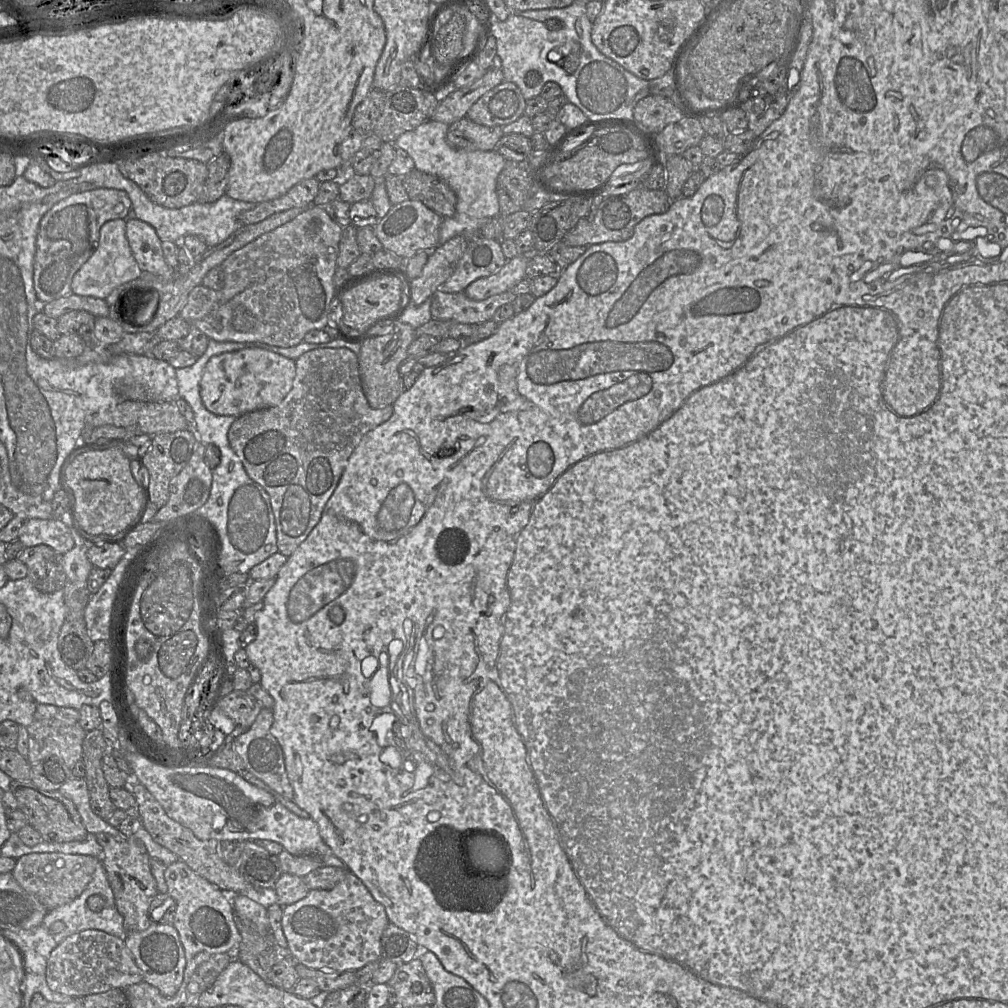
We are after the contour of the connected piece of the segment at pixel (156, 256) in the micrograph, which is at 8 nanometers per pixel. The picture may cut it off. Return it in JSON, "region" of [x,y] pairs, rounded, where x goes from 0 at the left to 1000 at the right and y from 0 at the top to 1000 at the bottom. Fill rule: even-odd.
{"region":[[[136,216],[125,219],[125,235],[131,252],[142,271],[174,273],[163,257],[160,238],[154,227]]]}

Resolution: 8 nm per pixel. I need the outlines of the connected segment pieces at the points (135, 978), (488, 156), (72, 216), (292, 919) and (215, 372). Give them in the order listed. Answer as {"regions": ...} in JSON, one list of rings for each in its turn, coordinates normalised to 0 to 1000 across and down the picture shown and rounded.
{"regions":[[[[88,922],[64,931],[50,945],[46,960],[48,979],[56,984],[71,989],[105,984],[112,980],[123,981],[142,973],[142,966],[122,932],[100,923]]],[[[426,119],[409,130],[398,133],[391,144],[400,148],[410,158],[416,170],[439,178],[453,195],[452,211],[471,216],[490,216],[496,214],[492,181],[502,159],[492,149],[464,150],[449,148],[442,140],[445,124]]],[[[96,187],[78,190],[56,201],[42,215],[33,260],[33,282],[40,302],[71,292],[71,277],[96,247],[101,223],[113,217],[124,217],[130,199],[122,188]]],[[[349,865],[327,883],[308,883],[299,893],[281,900],[280,921],[286,936],[286,945],[309,961],[324,963],[354,963],[363,956],[378,952],[378,929],[386,917],[381,900],[374,895],[361,876]]],[[[258,345],[222,349],[206,358],[198,378],[198,393],[208,409],[236,414],[278,401],[290,386],[293,372],[293,358],[272,349]]]]}

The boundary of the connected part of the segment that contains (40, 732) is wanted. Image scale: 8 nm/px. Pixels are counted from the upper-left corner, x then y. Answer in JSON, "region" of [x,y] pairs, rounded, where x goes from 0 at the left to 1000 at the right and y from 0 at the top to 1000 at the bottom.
{"region":[[[40,698],[34,707],[32,717],[27,721],[28,725],[28,750],[30,759],[45,752],[55,750],[63,754],[63,758],[71,763],[81,753],[81,737],[84,724],[78,716],[78,704],[67,701],[58,701],[50,698]]]}

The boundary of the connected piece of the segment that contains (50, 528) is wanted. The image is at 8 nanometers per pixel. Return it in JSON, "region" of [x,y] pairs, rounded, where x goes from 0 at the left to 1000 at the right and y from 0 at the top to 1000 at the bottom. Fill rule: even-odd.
{"region":[[[29,515],[21,524],[18,535],[24,543],[44,540],[62,551],[74,542],[70,525],[60,515]]]}

